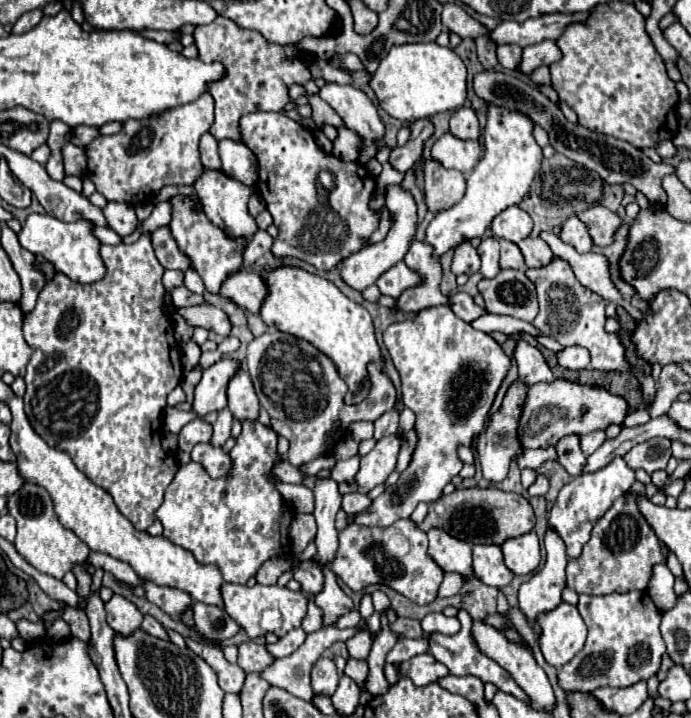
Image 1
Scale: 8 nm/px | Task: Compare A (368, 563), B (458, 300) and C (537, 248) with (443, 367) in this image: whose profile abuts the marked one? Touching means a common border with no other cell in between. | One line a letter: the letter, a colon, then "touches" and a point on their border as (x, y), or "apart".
A: touches (379, 527)
B: touches (458, 316)
C: apart

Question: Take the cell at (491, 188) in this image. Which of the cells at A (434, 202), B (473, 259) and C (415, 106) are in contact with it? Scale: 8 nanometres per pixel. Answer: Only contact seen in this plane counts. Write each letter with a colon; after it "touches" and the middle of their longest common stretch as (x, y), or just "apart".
A: touches (458, 201)
B: touches (460, 242)
C: apart

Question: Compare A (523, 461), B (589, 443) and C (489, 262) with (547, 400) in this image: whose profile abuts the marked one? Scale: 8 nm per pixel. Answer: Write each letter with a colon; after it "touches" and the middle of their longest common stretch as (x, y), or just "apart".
A: touches (539, 447)
B: touches (590, 431)
C: apart

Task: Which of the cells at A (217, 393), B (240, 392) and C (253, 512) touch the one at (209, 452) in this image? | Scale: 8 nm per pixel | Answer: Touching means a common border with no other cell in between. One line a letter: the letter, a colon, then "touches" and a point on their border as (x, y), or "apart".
A: apart
B: apart
C: touches (211, 476)

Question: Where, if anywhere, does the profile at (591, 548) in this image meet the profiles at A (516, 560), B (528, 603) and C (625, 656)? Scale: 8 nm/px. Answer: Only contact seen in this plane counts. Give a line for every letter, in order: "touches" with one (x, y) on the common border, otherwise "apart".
A: apart
B: touches (565, 571)
C: touches (611, 592)

